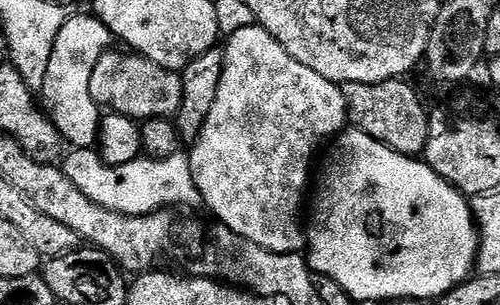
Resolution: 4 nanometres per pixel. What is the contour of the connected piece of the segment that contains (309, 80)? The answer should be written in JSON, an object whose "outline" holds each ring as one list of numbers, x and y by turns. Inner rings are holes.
{"outline":[[254,25,239,29,239,33,228,36,224,42,225,60,219,93,215,93,215,105,211,105,211,113,188,152,197,192,201,195,201,203,209,206,220,226,239,233,239,237,247,237,247,241,255,241,255,245,271,253,300,252,303,247,301,202,305,199,309,170,317,150,346,130,344,90,295,61,263,27]]}

